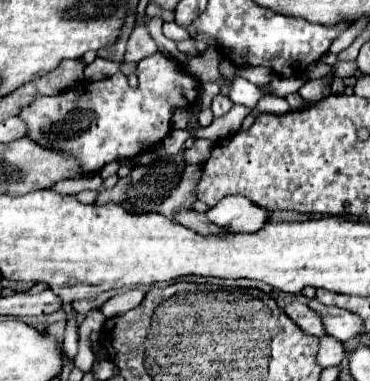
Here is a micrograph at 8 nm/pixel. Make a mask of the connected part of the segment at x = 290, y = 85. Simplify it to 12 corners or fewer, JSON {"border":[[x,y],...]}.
{"border":[[282,78],[272,80],[272,94],[286,96],[298,92],[304,84],[302,78]]}

